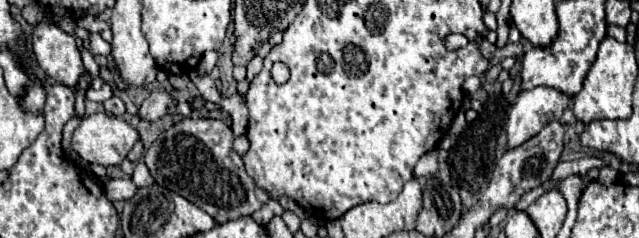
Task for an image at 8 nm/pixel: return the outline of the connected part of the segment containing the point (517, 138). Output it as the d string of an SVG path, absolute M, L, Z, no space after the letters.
M536 86L532 90L520 92L506 122L508 148L520 146L536 136L550 120L560 118L564 104L568 108L570 96L548 86Z

